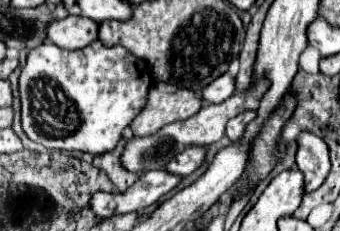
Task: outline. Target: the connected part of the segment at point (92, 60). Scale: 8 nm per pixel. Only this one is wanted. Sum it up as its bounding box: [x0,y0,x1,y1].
[20,41,152,153]

